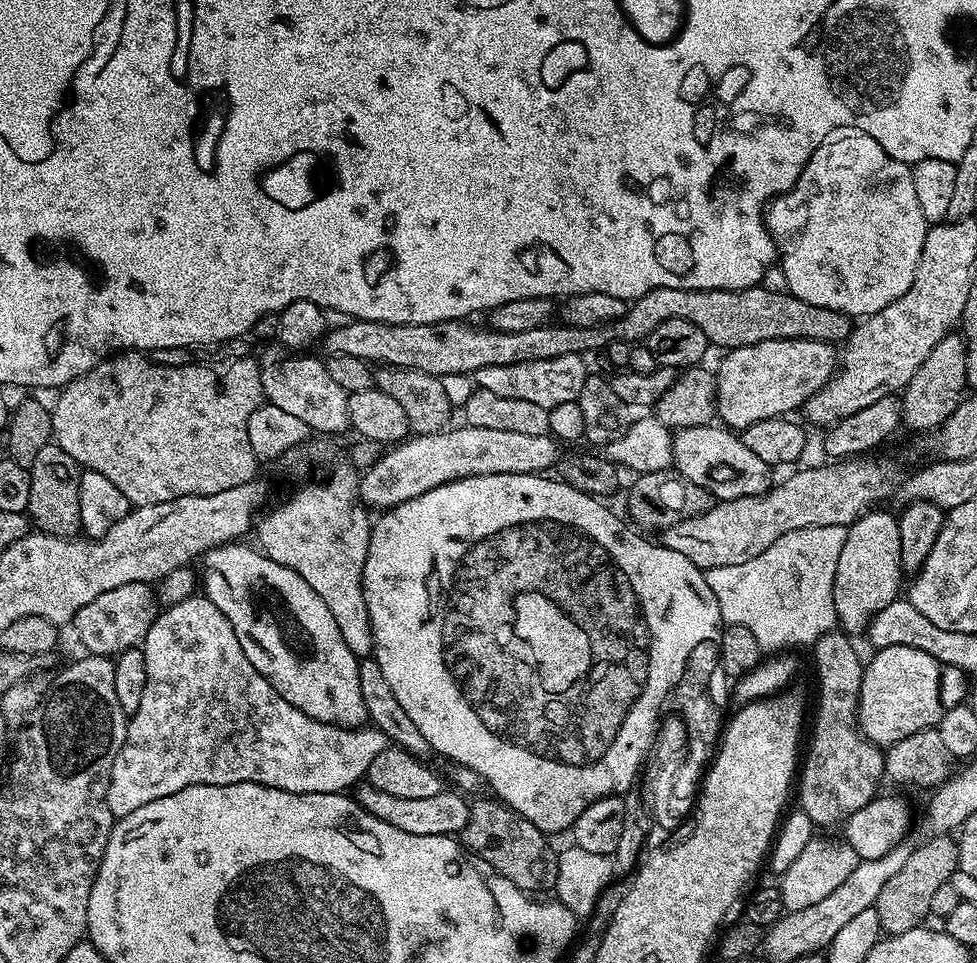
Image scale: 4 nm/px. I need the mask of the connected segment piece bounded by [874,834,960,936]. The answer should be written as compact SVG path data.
M951 835L930 836L917 843L916 849L902 862L902 870L882 886L882 894L878 894L874 907L877 910L878 922L887 935L906 934L906 930L914 930L929 919L930 902L933 901L938 886L951 881L958 870L960 862L960 845Z

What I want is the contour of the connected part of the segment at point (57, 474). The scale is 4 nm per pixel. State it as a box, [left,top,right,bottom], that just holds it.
[27,442,80,537]

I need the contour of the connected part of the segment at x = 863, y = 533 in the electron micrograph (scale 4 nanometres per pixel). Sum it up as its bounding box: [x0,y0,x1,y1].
[834,508,904,635]

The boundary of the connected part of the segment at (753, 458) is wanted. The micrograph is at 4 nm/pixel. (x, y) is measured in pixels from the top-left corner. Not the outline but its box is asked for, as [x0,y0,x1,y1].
[672,422,770,501]

